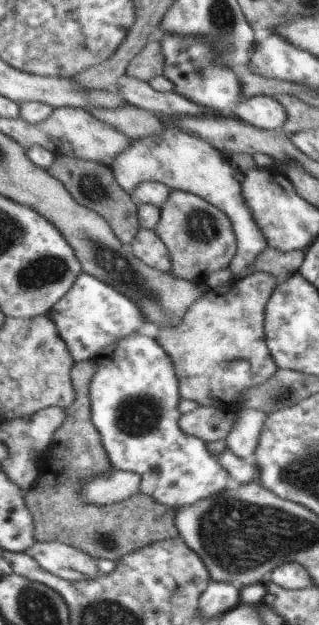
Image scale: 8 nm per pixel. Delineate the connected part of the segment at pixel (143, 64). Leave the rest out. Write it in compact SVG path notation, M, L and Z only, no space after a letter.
M153 38L145 48L128 64L128 74L134 79L149 82L164 74L166 58L161 43Z

